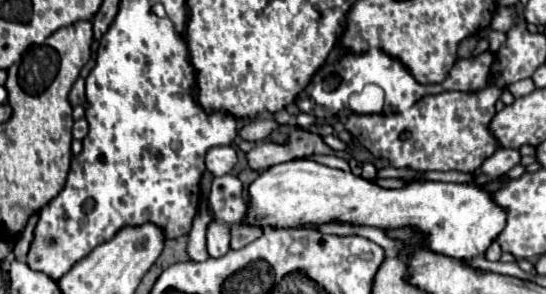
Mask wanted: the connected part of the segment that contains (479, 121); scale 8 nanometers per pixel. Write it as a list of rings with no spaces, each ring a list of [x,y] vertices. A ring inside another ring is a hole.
[[[490,85],[478,93],[446,91],[416,101],[406,113],[394,115],[356,115],[346,121],[346,131],[364,145],[374,157],[384,157],[392,167],[410,167],[416,171],[462,171],[474,173],[500,149],[490,123],[496,115],[496,101],[502,89]]]

